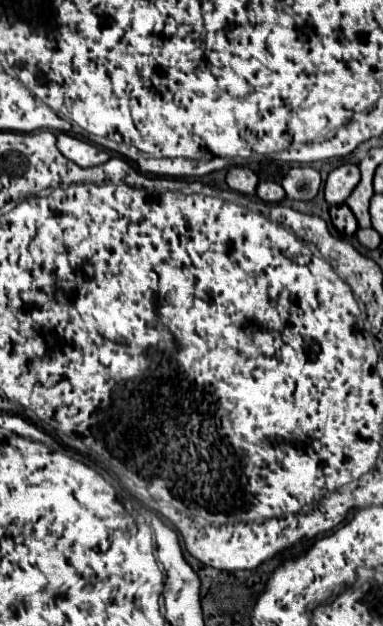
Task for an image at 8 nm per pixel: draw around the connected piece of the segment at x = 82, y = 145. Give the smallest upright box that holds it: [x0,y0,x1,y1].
[58,133,110,167]

